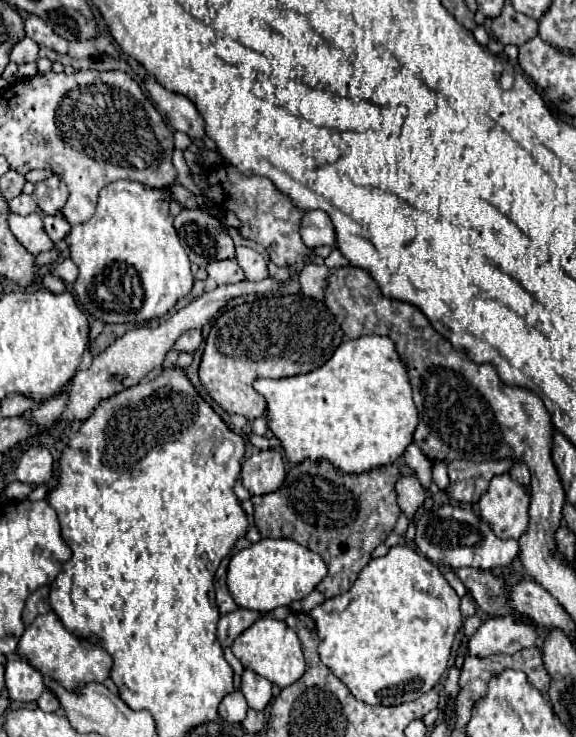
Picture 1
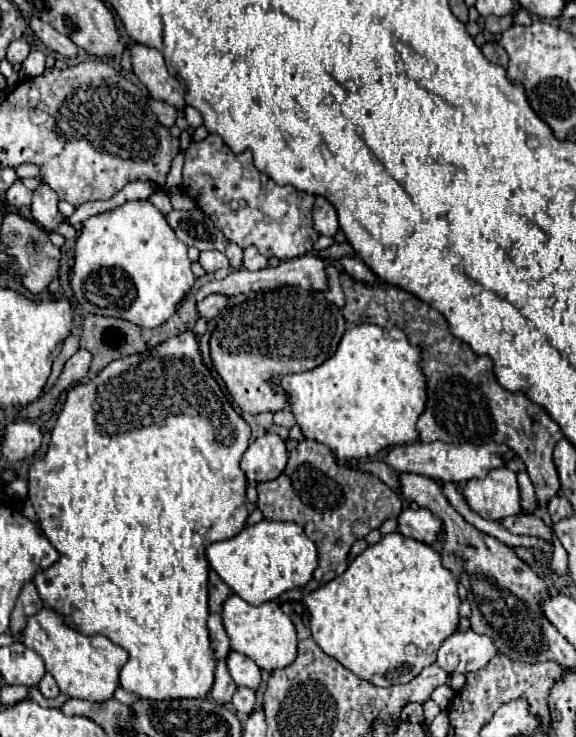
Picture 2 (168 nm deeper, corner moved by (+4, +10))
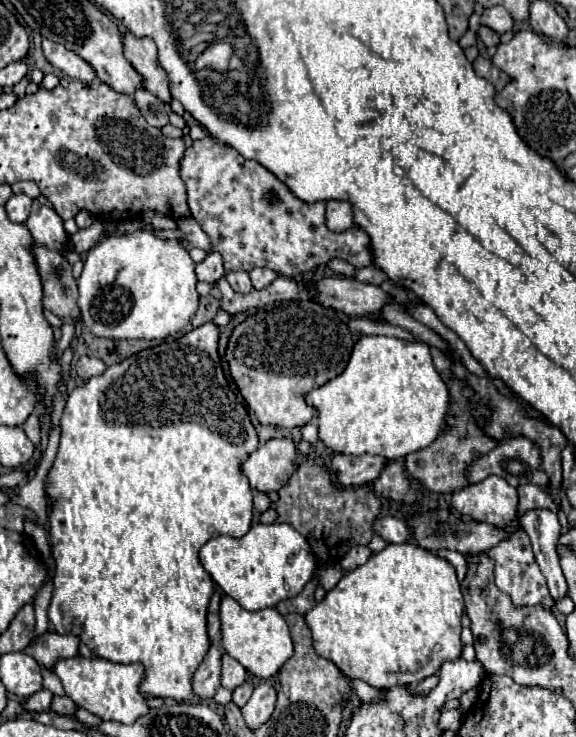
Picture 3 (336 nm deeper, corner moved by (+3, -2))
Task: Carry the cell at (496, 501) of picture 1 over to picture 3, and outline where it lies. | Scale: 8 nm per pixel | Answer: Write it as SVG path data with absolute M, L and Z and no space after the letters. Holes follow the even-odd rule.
M488 476L480 484L454 492L452 504L460 514L498 528L518 518L518 492L500 476Z

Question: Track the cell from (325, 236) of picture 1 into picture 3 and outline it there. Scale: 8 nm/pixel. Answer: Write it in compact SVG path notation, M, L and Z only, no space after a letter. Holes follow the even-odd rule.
M330 200L326 204L326 226L332 232L344 232L354 226L352 222L352 208L350 202L342 200Z

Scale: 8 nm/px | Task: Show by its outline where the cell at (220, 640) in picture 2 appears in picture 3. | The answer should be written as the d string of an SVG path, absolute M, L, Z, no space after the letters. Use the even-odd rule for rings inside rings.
M216 644L210 646L206 658L202 660L200 668L194 674L194 692L198 698L212 698L216 688L220 686L220 664L222 664L222 652Z

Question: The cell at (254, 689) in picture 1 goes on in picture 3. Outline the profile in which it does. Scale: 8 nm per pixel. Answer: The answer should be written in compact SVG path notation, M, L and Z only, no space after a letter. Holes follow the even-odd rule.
M224 654L222 656L222 686L228 690L234 690L240 684L244 684L246 678L248 678L246 668L234 658L230 658L228 654Z

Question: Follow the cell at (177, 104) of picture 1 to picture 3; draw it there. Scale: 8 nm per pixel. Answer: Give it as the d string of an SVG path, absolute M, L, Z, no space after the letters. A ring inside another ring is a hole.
M126 34L122 40L124 40L124 56L142 76L144 88L154 96L158 96L164 104L170 104L172 100L170 80L158 62L156 44L150 38L136 38L132 34Z

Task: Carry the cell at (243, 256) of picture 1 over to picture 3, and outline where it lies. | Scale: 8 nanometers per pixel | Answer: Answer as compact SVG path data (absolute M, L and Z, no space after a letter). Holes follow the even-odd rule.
M252 268L252 270L250 270L250 280L252 280L252 284L254 284L256 290L266 288L276 276L278 276L278 274L272 272L272 270L268 270L268 268Z

